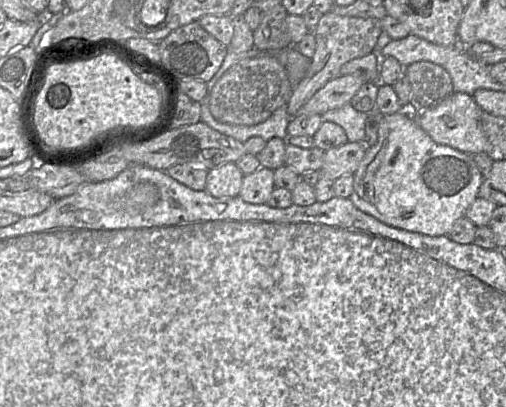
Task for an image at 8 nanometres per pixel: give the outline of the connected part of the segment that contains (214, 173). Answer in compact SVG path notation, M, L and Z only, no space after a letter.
M235 162L224 163L208 170L205 190L213 197L238 196L243 177Z

